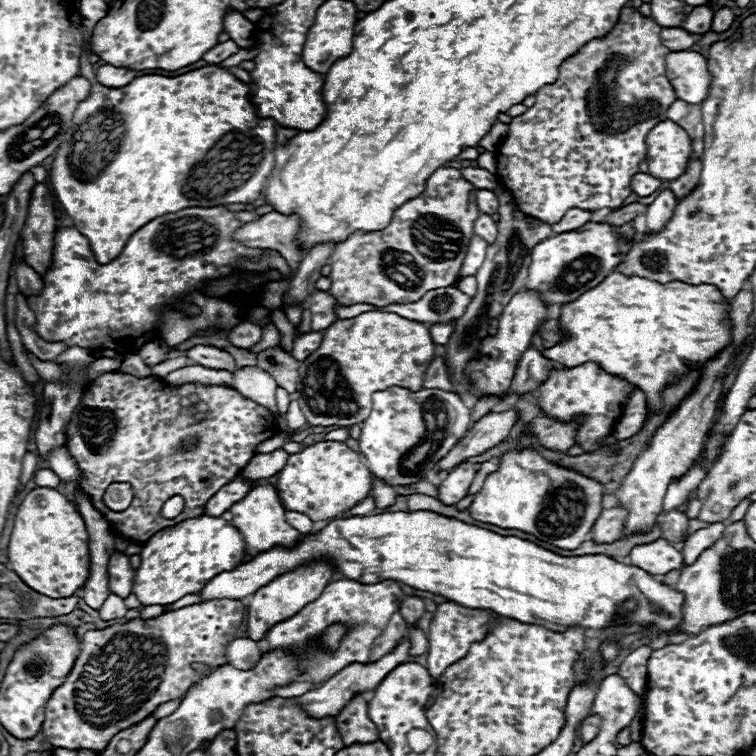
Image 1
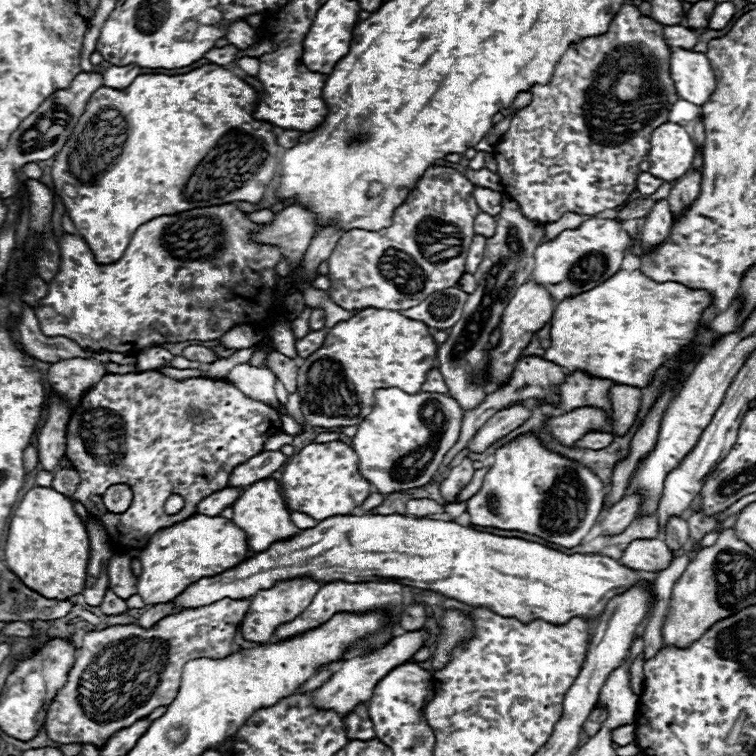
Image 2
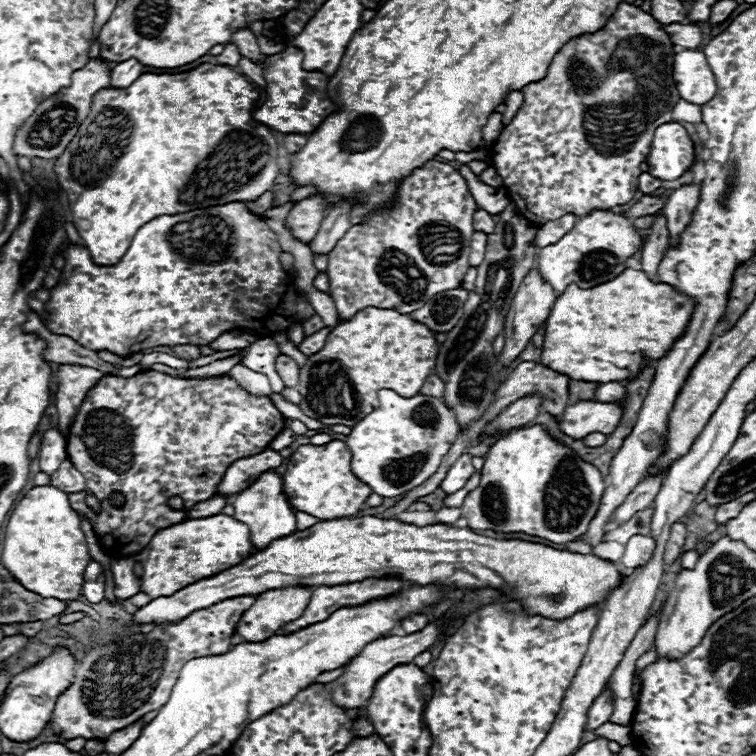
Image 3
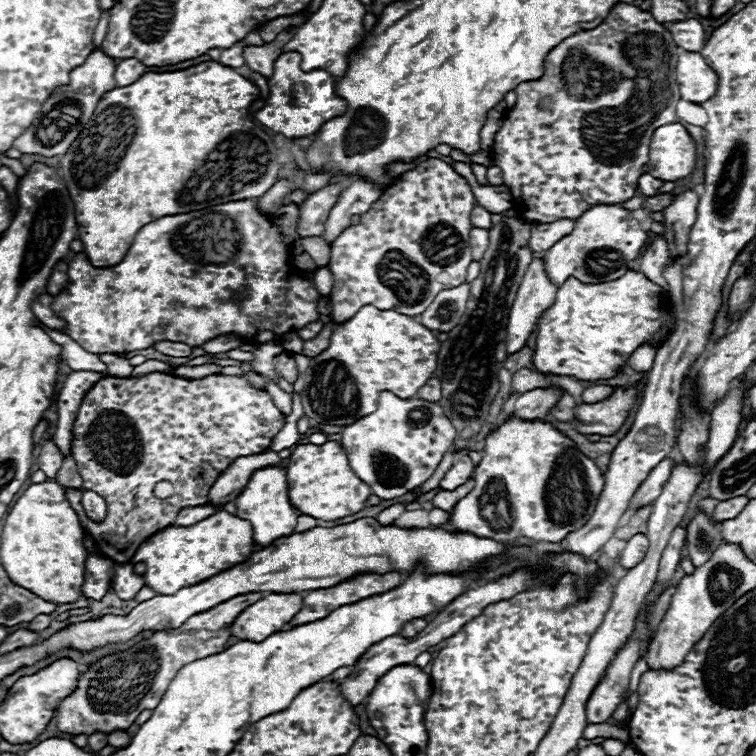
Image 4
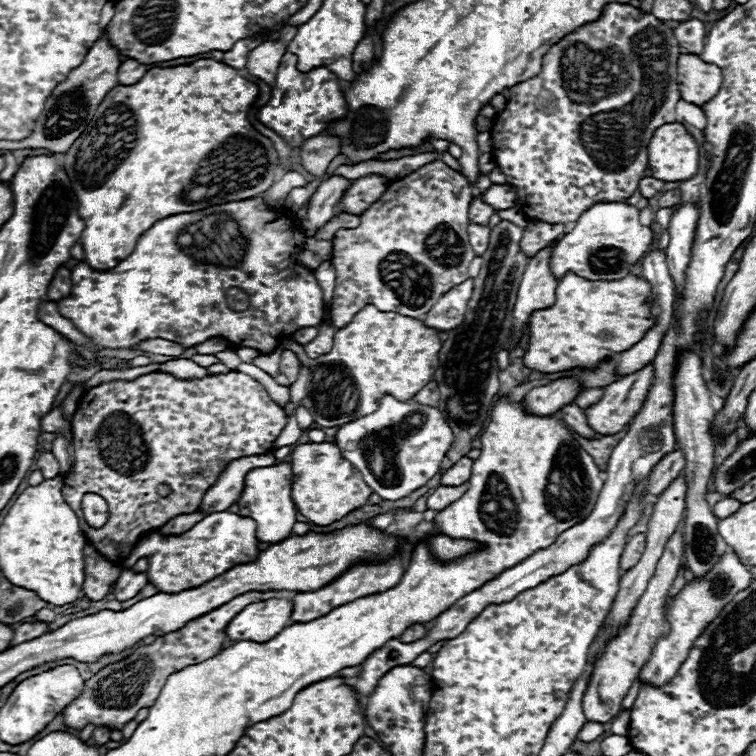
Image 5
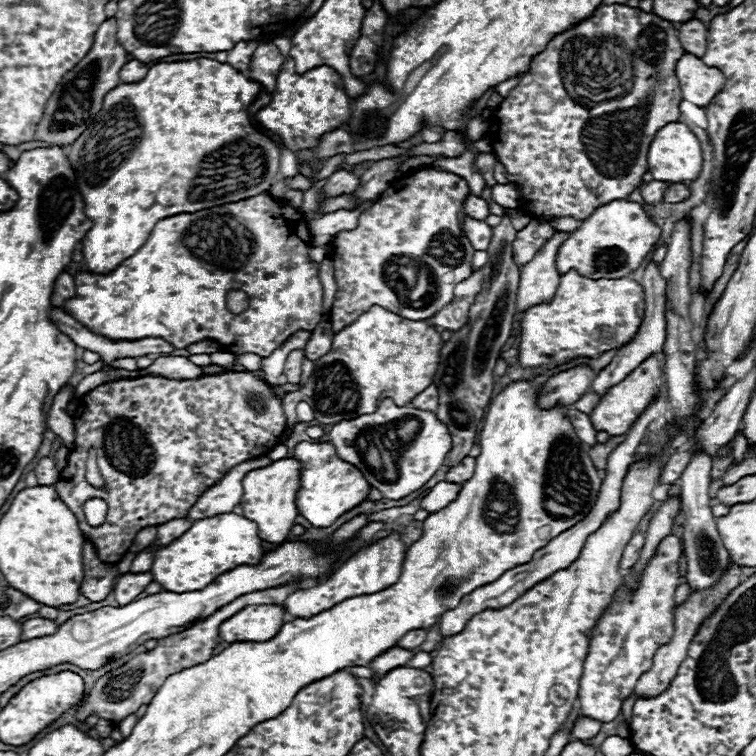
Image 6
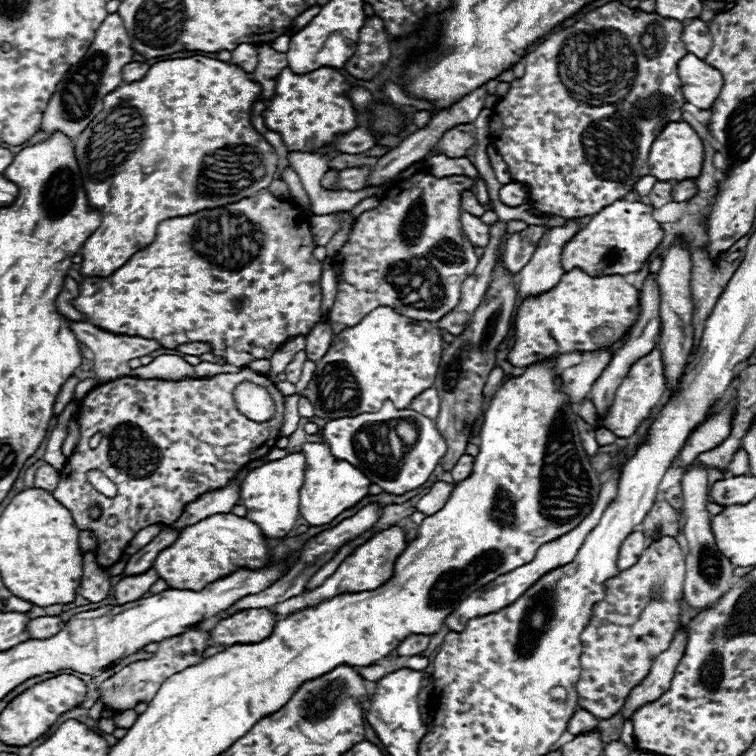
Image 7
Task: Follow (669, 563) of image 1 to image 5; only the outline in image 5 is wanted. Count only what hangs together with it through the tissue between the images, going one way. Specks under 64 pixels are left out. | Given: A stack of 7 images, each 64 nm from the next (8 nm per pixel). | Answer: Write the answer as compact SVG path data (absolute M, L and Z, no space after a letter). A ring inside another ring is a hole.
M636 534L628 540L628 544L622 550L622 558L620 558L620 568L622 570L630 570L642 556L646 548L646 534Z

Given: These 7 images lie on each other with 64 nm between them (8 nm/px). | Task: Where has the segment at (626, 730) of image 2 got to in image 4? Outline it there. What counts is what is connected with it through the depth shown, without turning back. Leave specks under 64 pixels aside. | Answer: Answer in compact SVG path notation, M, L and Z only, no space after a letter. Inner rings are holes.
M604 722L604 724L588 724L586 730L584 730L584 738L616 738L616 740L622 740L622 742L628 742L628 732L626 728L618 728L616 724L612 722Z

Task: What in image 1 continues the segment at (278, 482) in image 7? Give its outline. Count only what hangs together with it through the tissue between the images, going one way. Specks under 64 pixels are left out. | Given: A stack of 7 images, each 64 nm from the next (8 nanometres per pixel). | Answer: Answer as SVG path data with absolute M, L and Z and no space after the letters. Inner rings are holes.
M258 484L254 486L240 502L236 502L232 508L232 526L236 530L240 530L242 538L244 538L244 544L246 544L246 552L250 556L256 556L260 552L266 552L274 546L284 546L284 548L292 548L296 546L296 542L300 540L300 532L296 528L292 528L288 522L286 522L286 508L282 506L280 498L278 498L278 492L272 484Z

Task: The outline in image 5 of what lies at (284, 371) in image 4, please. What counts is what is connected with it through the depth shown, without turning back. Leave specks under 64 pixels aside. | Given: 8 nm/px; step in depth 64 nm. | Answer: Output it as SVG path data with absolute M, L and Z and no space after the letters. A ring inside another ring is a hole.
M290 350L282 352L282 356L280 356L280 374L284 374L292 384L292 382L296 382L298 372L300 372L300 360L296 358L296 354L290 352Z

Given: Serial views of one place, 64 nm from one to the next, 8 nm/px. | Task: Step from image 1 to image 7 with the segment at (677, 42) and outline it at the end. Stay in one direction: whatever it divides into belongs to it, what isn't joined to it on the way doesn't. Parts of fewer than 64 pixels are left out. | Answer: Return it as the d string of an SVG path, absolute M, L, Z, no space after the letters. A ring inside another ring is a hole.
M698 18L688 22L682 30L682 42L684 42L688 52L692 52L700 60L704 60L708 50L712 48L712 36L710 36L710 30L708 30L706 22L702 22Z

